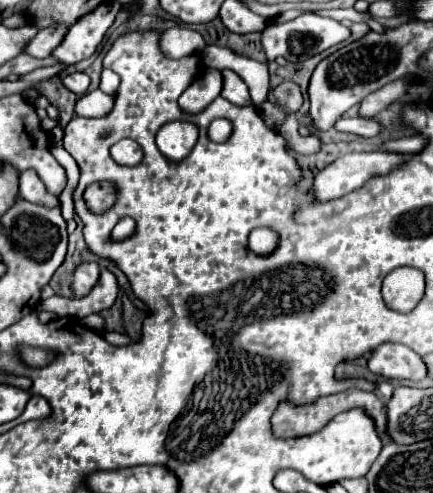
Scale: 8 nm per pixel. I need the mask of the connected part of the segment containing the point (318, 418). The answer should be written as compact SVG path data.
M345 389L341 393L335 395L327 395L327 397L319 397L315 403L311 405L303 405L303 407L295 407L289 403L281 403L277 407L277 411L271 417L271 427L273 427L273 435L279 439L289 439L289 437L299 437L299 435L311 435L317 429L323 427L323 423L329 423L337 413L343 413L347 409L355 409L361 407L365 409L365 413L375 421L377 425L377 435L381 437L381 441L391 441L389 433L387 433L387 409L383 405L383 401L379 399L377 393L373 391L363 391L363 389Z

